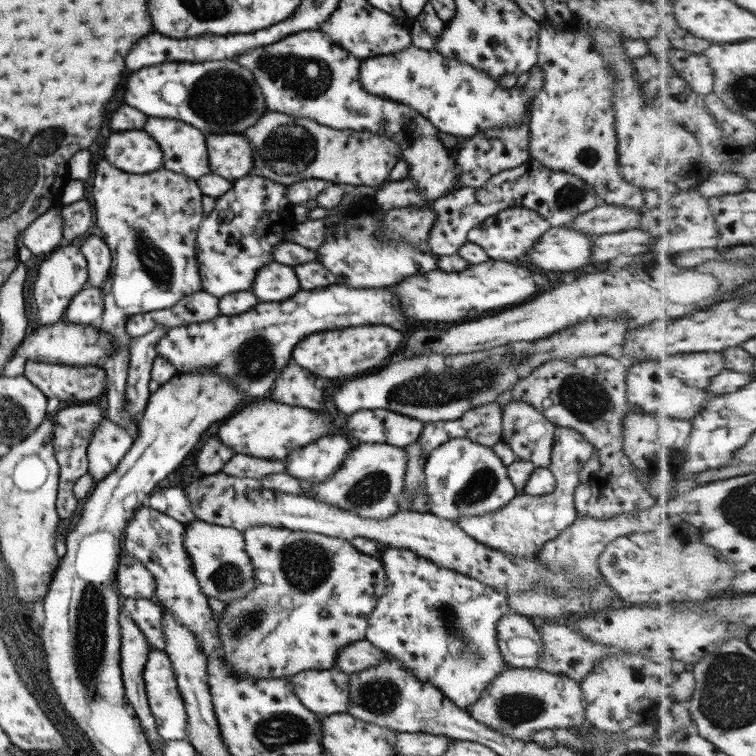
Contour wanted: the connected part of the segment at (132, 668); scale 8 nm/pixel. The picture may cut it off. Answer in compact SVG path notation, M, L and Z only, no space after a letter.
M120 609L120 615L118 615L118 624L120 624L120 634L122 634L122 644L120 646L120 668L122 668L122 680L125 688L126 700L133 706L138 718L141 722L141 727L146 733L148 742L153 749L158 747L158 741L160 741L160 734L158 734L157 726L155 723L155 718L152 716L151 710L149 709L149 704L147 701L147 694L145 691L145 684L143 679L143 670L146 664L146 660L151 654L151 644L146 639L146 635L128 616L128 613L124 609Z

